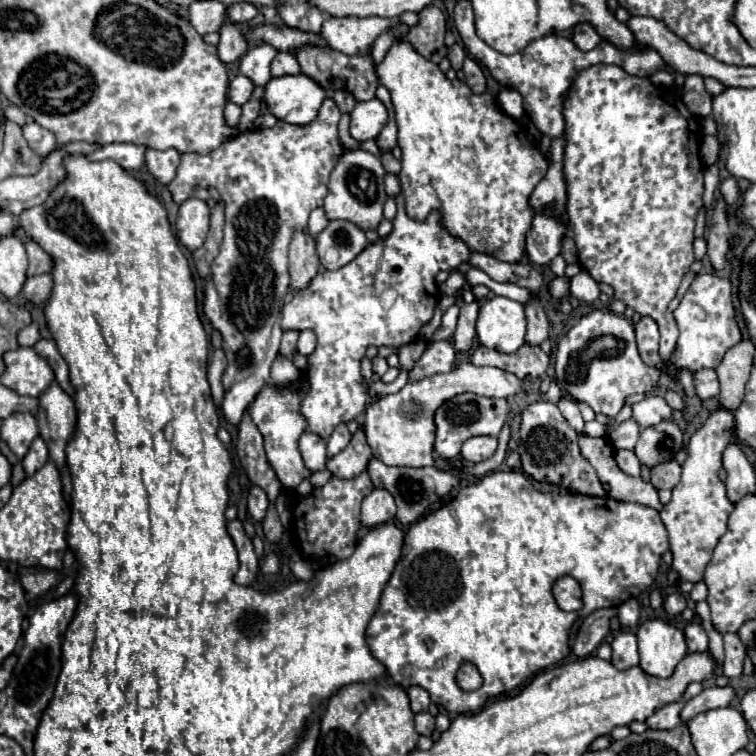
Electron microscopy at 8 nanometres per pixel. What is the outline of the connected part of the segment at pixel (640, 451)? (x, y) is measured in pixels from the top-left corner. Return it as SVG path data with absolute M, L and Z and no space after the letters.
M666 420L656 426L644 428L634 452L640 464L654 468L668 460L674 460L682 448L684 448L682 430L674 422Z

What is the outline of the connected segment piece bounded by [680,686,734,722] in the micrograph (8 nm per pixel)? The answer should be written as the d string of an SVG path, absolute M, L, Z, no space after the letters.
M712 686L712 688L706 688L702 690L698 696L690 698L682 712L680 712L680 720L682 722L688 722L692 720L698 712L706 712L706 710L712 710L712 708L722 708L722 706L728 706L730 700L734 696L734 690L730 686L724 686L724 688L718 688L718 686Z

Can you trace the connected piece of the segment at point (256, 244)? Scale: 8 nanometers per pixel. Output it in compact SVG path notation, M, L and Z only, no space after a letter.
M328 98L328 102L322 104L316 120L312 120L306 126L294 126L278 120L276 126L272 128L238 134L220 144L214 152L182 154L176 178L168 184L168 190L176 204L188 200L192 196L194 186L202 186L202 188L216 188L226 206L224 240L220 244L220 254L212 264L212 280L218 288L222 302L224 326L218 330L222 332L222 348L228 358L228 366L222 376L224 384L222 414L228 424L236 426L240 422L244 410L254 402L256 394L270 380L270 366L278 354L282 336L274 332L270 342L270 332L284 306L284 294L290 288L288 244L294 232L308 230L308 214L312 212L312 208L323 206L324 196L328 192L330 172L334 170L334 164L338 164L338 156L342 156L344 152L338 138L338 122L340 122L340 110L334 104L334 100Z

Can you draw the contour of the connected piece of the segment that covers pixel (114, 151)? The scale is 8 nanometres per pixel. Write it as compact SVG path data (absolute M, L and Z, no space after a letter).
M114 142L114 144L106 144L96 148L94 152L86 154L88 160L114 160L118 162L126 172L134 172L140 170L144 166L146 148L144 146L136 146L136 144L122 144L122 142Z

